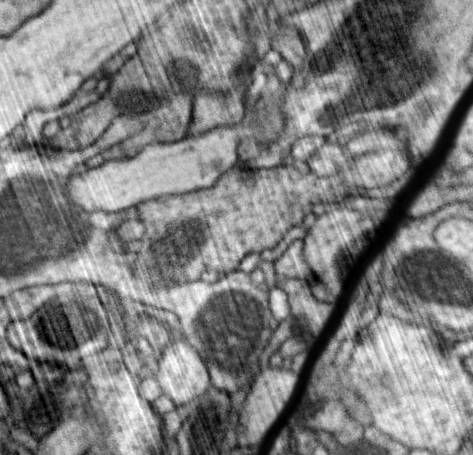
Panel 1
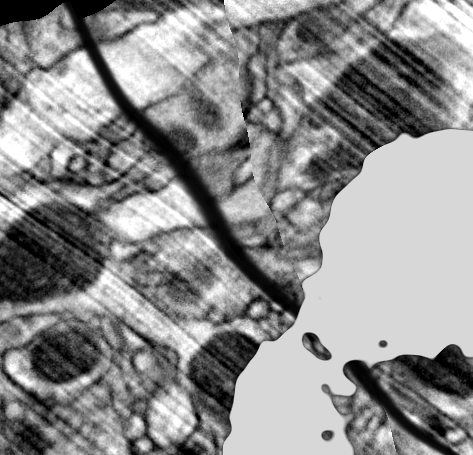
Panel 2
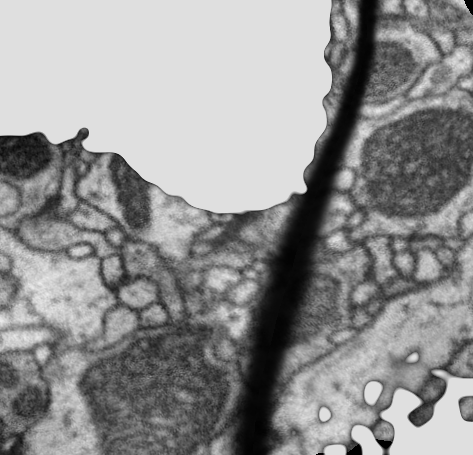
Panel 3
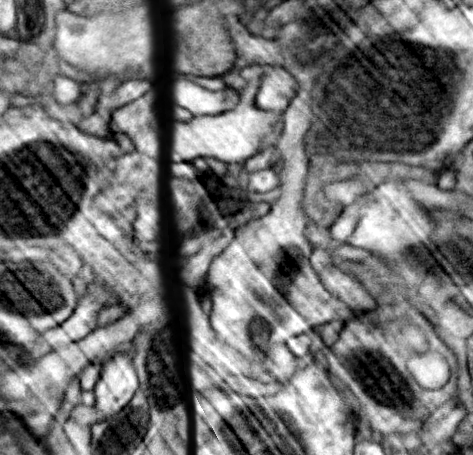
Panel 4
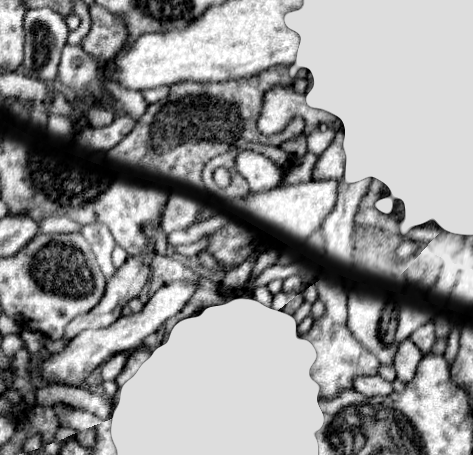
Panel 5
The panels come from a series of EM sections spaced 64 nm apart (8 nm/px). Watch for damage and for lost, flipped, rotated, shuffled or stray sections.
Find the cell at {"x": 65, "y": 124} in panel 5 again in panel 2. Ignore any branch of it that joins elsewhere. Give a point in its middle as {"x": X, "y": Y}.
{"x": 65, "y": 151}

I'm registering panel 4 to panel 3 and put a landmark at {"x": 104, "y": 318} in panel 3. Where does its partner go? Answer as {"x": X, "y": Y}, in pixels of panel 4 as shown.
{"x": 376, "y": 188}

